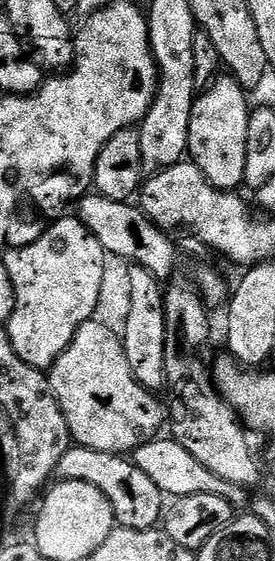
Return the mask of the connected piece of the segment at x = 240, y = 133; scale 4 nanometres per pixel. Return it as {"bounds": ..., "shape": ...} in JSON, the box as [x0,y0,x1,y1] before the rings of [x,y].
{"bounds":[187,75,249,191],"shape":[[[220,75],[197,96],[190,115],[187,156],[214,187],[236,191],[245,184],[249,94],[230,75]]]}

